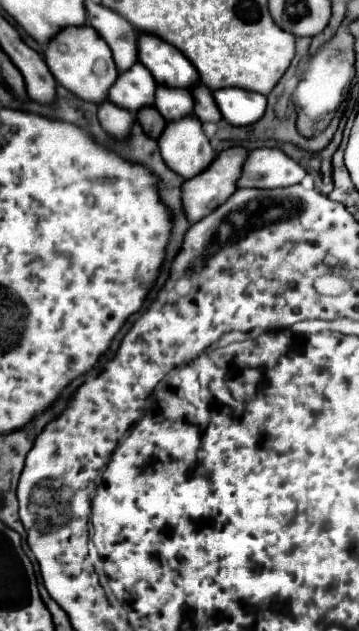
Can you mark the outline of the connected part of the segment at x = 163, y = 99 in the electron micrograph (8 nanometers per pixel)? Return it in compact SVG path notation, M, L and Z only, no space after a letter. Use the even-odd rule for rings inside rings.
M158 86L154 106L166 118L166 122L174 122L194 112L194 98L186 90L168 90L166 86Z

